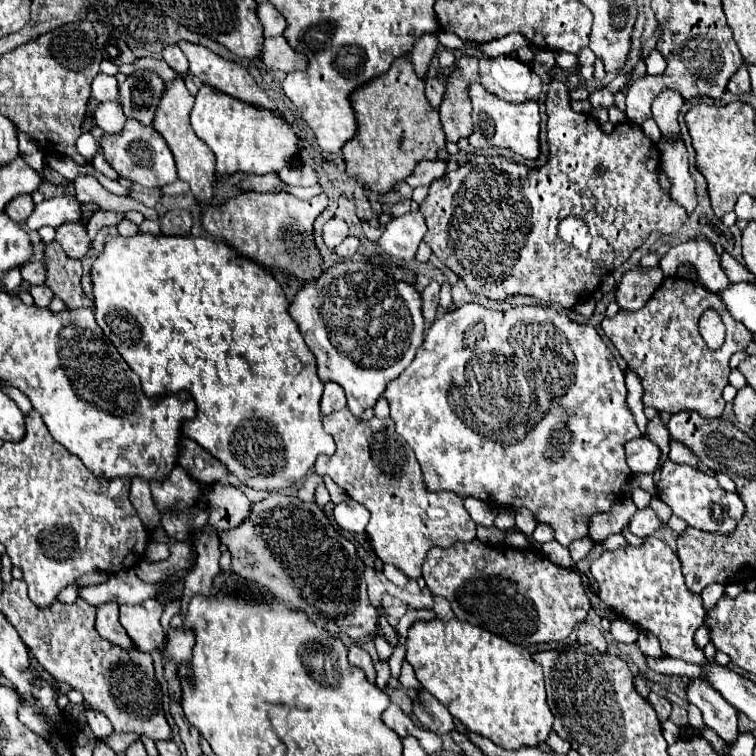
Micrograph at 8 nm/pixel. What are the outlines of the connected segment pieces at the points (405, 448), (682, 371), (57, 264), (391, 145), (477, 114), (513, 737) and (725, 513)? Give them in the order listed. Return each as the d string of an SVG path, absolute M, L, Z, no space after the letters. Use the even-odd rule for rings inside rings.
M342 409L338 413L324 415L324 431L330 433L336 441L336 453L318 457L314 469L318 475L328 475L334 483L338 483L354 501L362 503L370 511L370 523L366 527L366 533L370 537L370 543L374 547L374 553L394 567L398 567L408 579L422 577L422 561L430 547L450 547L456 541L472 541L476 539L476 523L468 515L468 511L462 505L462 497L450 491L428 491L422 479L420 465L414 457L414 451L410 445L396 433L394 421L388 419L376 419L360 421L356 419L348 409Z
M676 277L666 278L642 309L638 311L621 309L616 316L605 317L601 327L607 337L610 337L610 341L616 345L620 355L626 359L626 363L632 365L632 369L642 379L646 407L654 407L656 411L660 411L660 413L666 411L670 415L690 409L690 411L698 411L710 419L720 417L722 409L724 409L722 407L722 389L724 389L724 385L728 385L728 373L730 373L728 359L736 351L744 351L748 347L748 343L752 341L752 333L744 325L738 325L738 321L734 321L734 317L730 317L730 313L726 313L726 309L722 309L722 301L718 301L716 293L704 291L704 287L698 281L686 283ZM704 309L716 309L724 319L726 341L718 351L710 351L698 333L698 321L700 321Z
M58 241L46 245L46 265L48 265L46 285L52 289L54 297L60 297L68 309L92 307L92 301L82 293L80 287L82 263L78 259L66 257Z
M398 57L392 67L358 87L350 95L350 103L358 121L354 139L346 141L342 155L346 171L372 191L386 193L398 181L406 179L418 161L436 159L436 151L446 145L440 113L430 105L420 79L408 57Z
M472 83L468 89L468 97L472 103L472 123L474 131L468 137L470 147L474 149L486 149L486 147L508 147L514 153L536 159L538 157L538 133L540 133L540 111L536 101L524 101L524 103L506 103L498 97L494 97L490 91L486 91L480 83Z
M440 619L416 621L408 629L406 637L406 661L414 667L414 673L422 687L430 691L452 717L460 719L472 733L488 737L504 749L520 749L522 745L538 745L548 739L552 731L552 711L546 701L546 683L542 667L532 661L532 655L526 647L514 645L482 627L474 627L466 621L452 619L448 623Z
M666 459L662 463L662 473L656 483L658 487L658 497L672 509L674 515L684 519L690 527L700 529L700 531L710 531L710 533L720 533L728 535L736 529L736 525L744 517L744 503L738 493L724 491L714 477L706 475L698 467L692 465L678 465Z

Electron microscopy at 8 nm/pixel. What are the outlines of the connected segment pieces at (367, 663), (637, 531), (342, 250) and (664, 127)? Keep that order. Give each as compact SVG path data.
M352 645L352 647L350 647L350 651L348 651L348 661L350 661L350 665L354 665L354 667L362 669L362 671L364 671L364 675L366 675L366 679L374 685L376 671L374 671L374 665L372 665L370 655L368 655L362 647Z
M650 507L640 509L640 511L632 517L632 521L630 521L630 525L628 525L628 529L630 529L634 535L638 535L638 537L648 537L648 535L652 535L654 531L658 531L660 527L662 527L662 523L660 523L660 519L656 517L656 513L654 513Z
M346 237L346 241L342 241L342 245L338 245L334 251L340 255L340 257L352 257L356 251L358 251L358 247L362 245L362 241L358 239L358 237Z
M662 91L652 103L652 117L658 123L662 137L666 141L676 141L680 137L678 113L682 107L682 97L672 91Z

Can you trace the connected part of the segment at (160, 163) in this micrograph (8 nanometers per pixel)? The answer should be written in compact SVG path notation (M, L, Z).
M128 119L120 133L102 135L98 145L100 145L100 153L114 167L114 171L120 177L130 179L132 183L140 183L144 187L164 187L178 179L174 155L166 145L164 137L152 125L142 125L136 119Z

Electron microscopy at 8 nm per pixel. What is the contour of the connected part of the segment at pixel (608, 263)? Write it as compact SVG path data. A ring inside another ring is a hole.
M552 81L548 87L546 115L550 149L550 161L546 165L528 169L508 157L474 155L456 171L432 181L428 197L420 205L428 225L424 241L448 269L466 281L470 293L490 299L506 299L508 295L524 293L540 301L574 307L580 297L594 293L604 275L620 267L652 231L676 233L688 219L688 213L660 189L656 177L660 151L644 135L640 125L626 121L606 135L590 113L576 113L570 107L570 89L562 81ZM566 217L580 217L588 225L592 245L586 253L580 253L560 239L558 225Z

